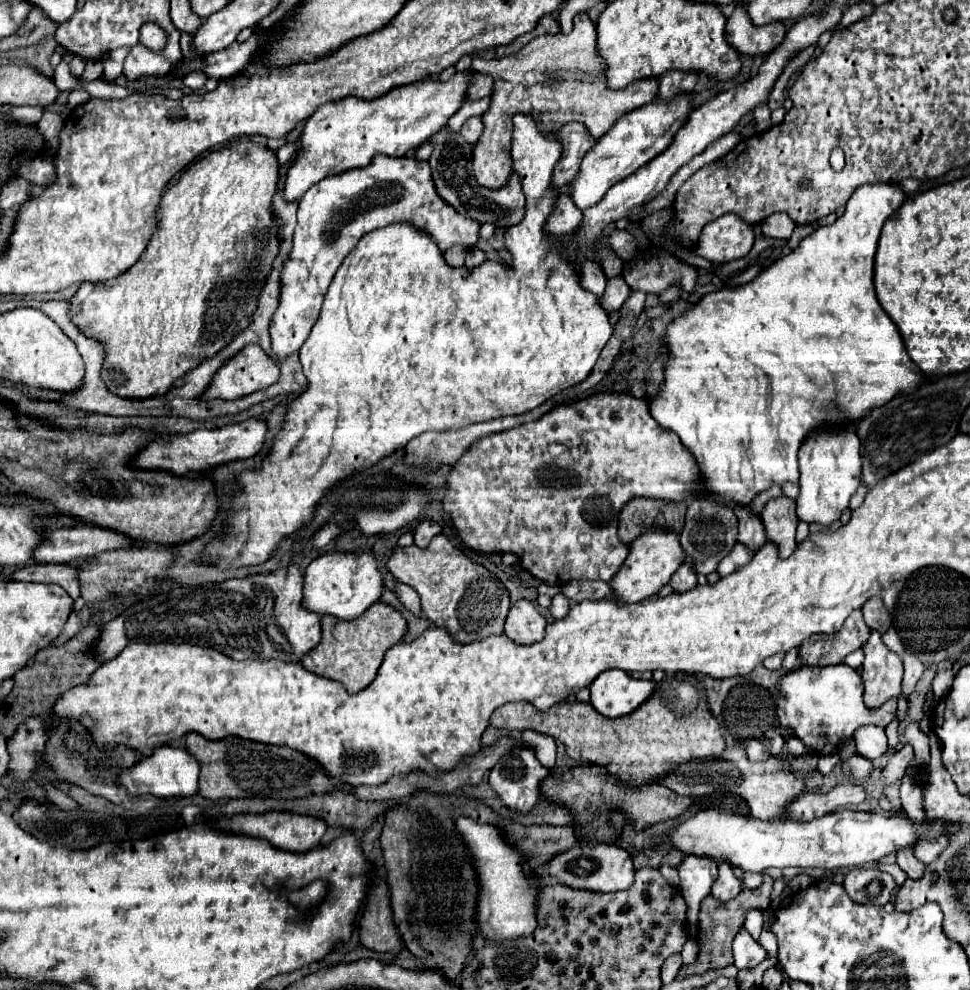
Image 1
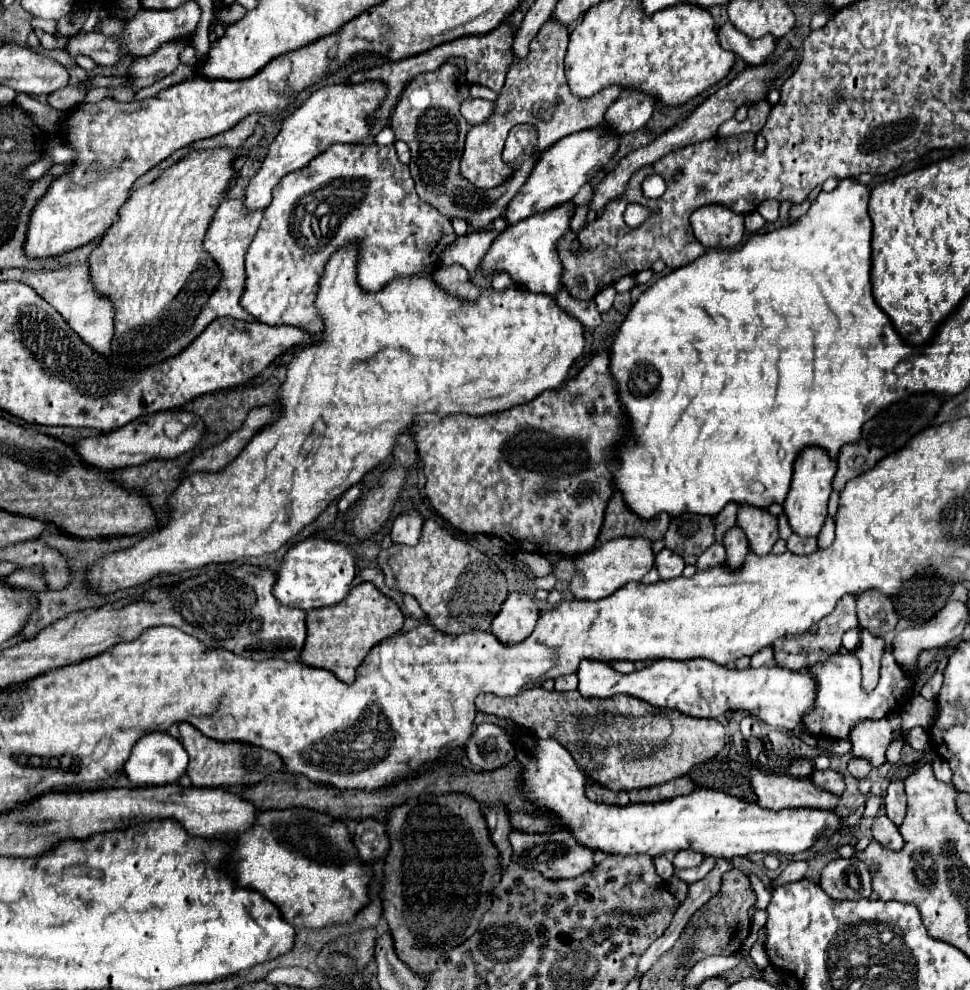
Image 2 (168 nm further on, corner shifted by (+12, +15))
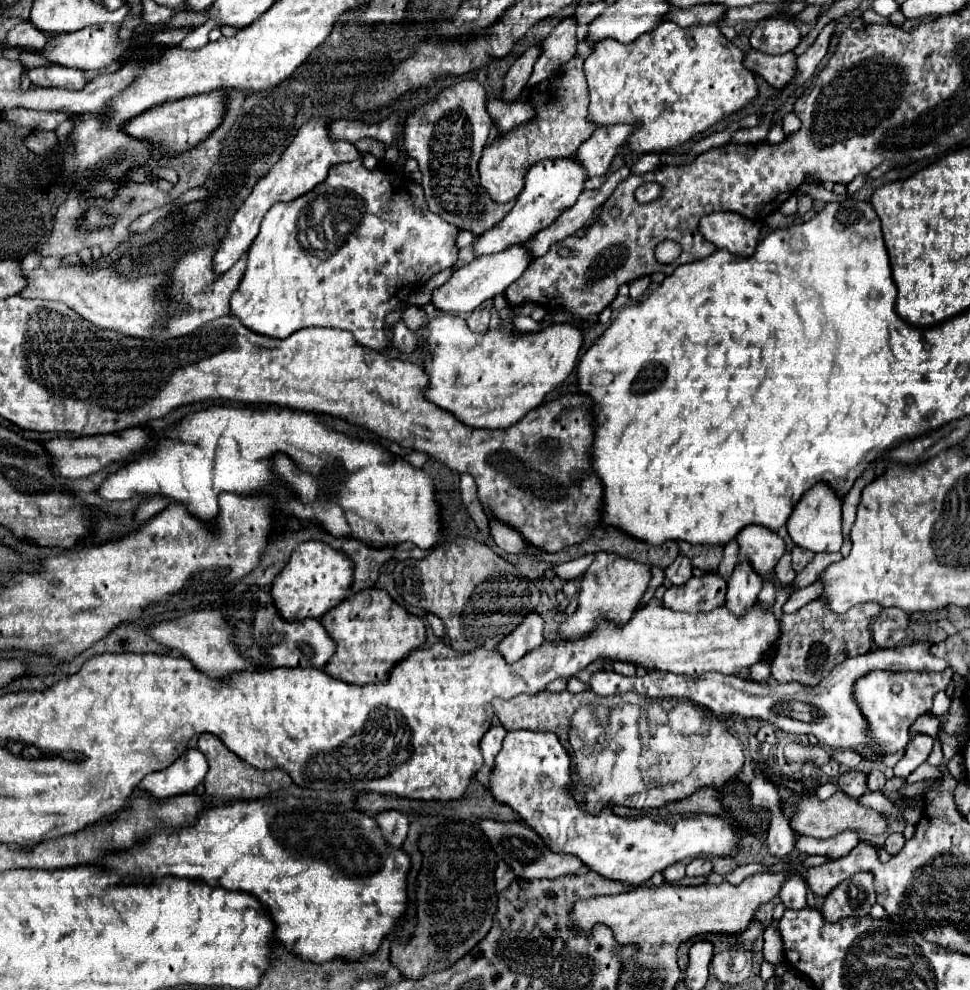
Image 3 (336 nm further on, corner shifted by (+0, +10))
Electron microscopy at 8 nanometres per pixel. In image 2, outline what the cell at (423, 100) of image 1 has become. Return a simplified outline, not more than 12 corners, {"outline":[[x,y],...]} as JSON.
{"outline":[[328,84],[284,122],[244,208],[332,144],[368,138],[386,86]]}

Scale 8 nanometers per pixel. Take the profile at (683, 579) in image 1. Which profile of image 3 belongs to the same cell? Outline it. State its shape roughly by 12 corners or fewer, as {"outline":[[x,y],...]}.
{"outline":[[678,555],[666,567],[672,585],[684,585],[692,577],[690,559]]}

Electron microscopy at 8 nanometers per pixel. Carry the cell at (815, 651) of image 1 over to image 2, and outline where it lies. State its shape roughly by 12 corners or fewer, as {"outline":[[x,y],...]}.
{"outline":[[844,596],[810,632],[774,640],[776,664],[804,670],[840,650],[858,628],[856,598]]}

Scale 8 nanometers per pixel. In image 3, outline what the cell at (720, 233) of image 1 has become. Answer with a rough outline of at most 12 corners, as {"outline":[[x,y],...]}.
{"outline":[[710,213],[700,233],[716,247],[750,257],[760,223]]}

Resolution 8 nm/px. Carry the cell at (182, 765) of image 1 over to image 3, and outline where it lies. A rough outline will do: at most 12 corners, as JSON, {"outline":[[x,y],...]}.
{"outline":[[198,749],[150,773],[140,789],[156,799],[190,793],[208,771]]}

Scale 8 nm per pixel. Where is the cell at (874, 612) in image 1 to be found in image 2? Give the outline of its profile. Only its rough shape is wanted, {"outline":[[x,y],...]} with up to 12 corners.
{"outline":[[858,596],[858,620],[872,636],[890,636],[898,614],[888,596]]}

